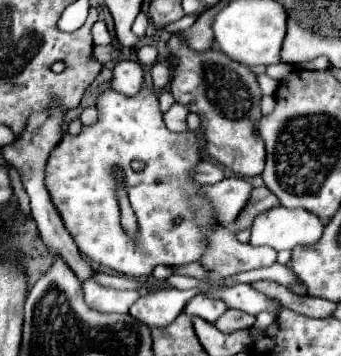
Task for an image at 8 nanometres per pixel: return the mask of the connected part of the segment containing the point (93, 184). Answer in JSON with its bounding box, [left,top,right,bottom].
[46,88,216,276]

